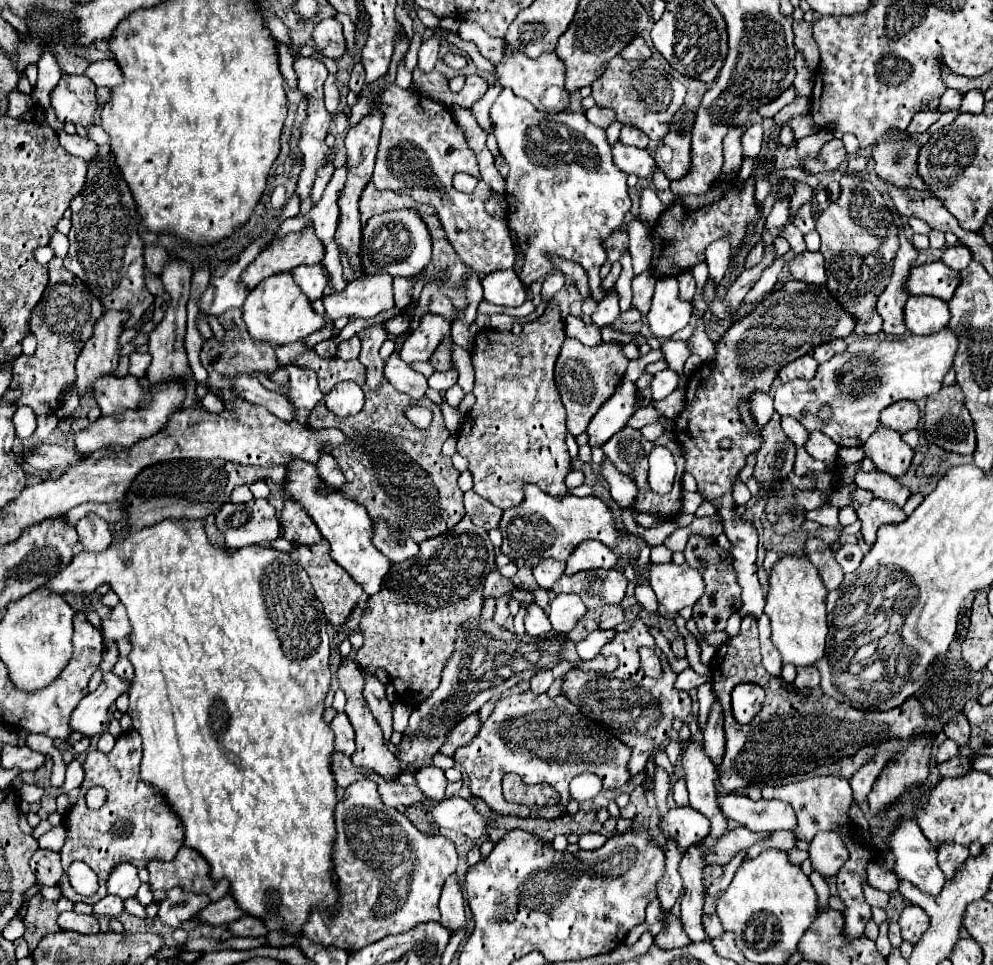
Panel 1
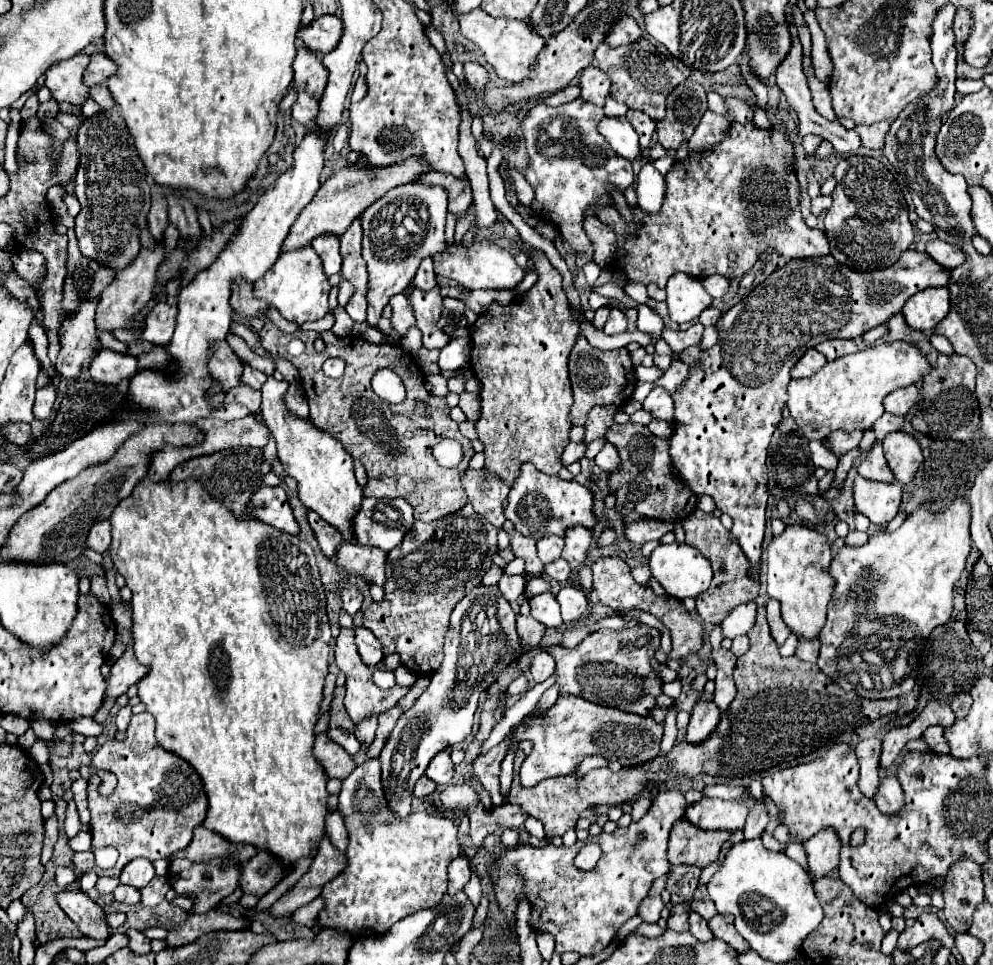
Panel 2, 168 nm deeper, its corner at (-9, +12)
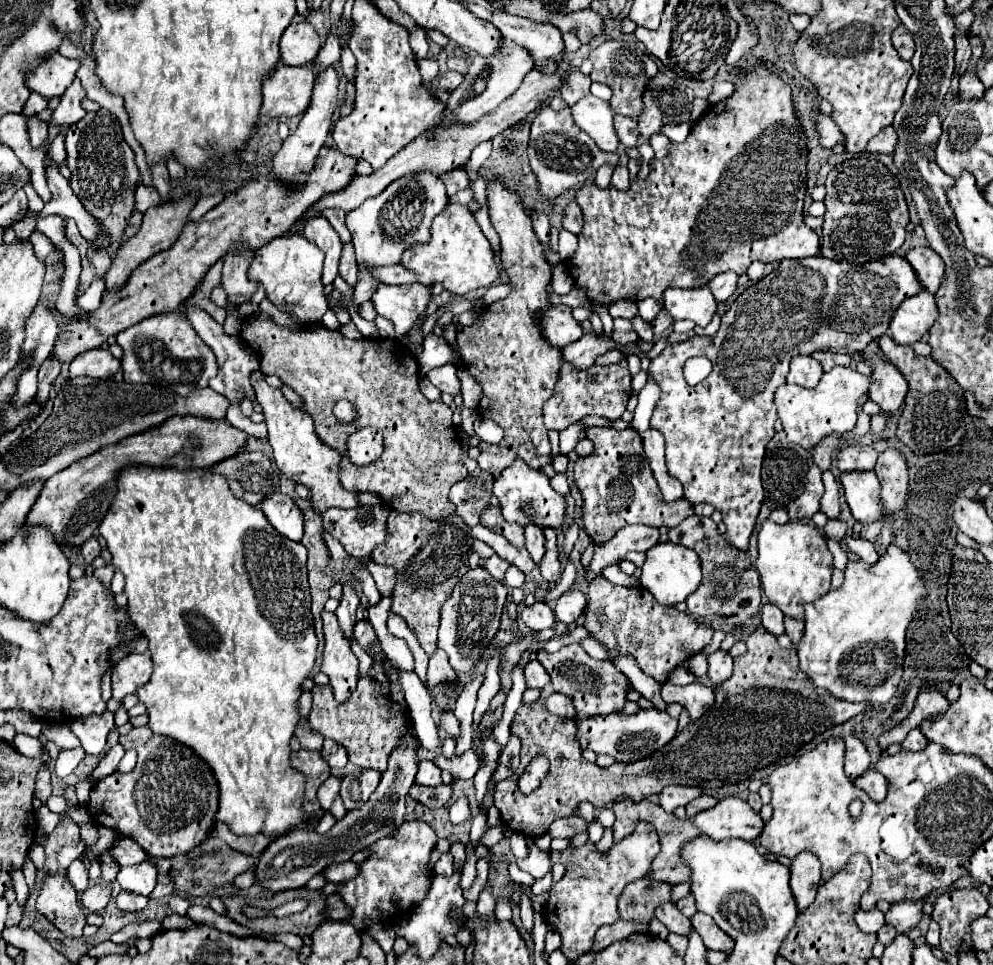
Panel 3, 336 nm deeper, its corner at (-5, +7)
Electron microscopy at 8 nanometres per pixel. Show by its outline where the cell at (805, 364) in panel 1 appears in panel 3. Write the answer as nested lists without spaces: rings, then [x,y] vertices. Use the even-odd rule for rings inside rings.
[[[794,356],[790,362],[788,384],[798,384],[804,388],[814,388],[820,382],[822,366],[810,356]]]

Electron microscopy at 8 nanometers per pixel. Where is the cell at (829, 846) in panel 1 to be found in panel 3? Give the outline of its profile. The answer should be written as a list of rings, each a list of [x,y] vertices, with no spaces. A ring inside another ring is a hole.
[[[810,852],[798,854],[798,858],[792,860],[790,866],[790,888],[792,896],[796,900],[798,912],[804,912],[816,896],[816,888],[820,884],[820,864],[818,858]]]

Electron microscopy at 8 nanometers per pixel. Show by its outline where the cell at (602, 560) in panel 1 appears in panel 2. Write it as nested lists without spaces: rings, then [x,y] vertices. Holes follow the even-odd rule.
[[[570,527],[570,531],[566,531],[564,535],[564,551],[562,557],[570,563],[572,571],[578,571],[584,567],[586,557],[592,549],[592,529],[588,527]]]

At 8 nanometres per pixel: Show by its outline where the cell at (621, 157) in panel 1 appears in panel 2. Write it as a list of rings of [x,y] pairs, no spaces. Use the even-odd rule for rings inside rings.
[[[606,117],[598,125],[598,131],[602,131],[606,141],[612,145],[612,149],[620,157],[634,161],[642,155],[642,149],[638,143],[638,133],[634,131],[634,127],[630,125],[630,121],[626,117],[614,117],[614,119]]]

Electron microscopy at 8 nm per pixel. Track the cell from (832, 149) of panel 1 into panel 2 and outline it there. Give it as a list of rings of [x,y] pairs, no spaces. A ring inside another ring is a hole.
[[[874,123],[874,125],[856,125],[854,131],[860,135],[864,147],[882,149],[882,139],[888,129],[890,129],[890,123]]]

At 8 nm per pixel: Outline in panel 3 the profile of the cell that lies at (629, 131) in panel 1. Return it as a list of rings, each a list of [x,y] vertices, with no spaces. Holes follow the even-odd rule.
[[[614,116],[614,130],[618,134],[618,140],[624,146],[636,146],[638,128],[636,128],[634,118],[630,118],[630,116]]]

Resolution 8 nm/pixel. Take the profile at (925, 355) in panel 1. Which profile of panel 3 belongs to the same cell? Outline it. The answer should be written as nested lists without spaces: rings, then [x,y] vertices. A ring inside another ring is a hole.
[[[832,368],[822,376],[816,388],[806,390],[794,384],[784,384],[774,394],[774,404],[778,408],[778,418],[784,426],[784,432],[790,442],[802,446],[804,450],[812,450],[826,436],[838,432],[850,432],[856,426],[858,398],[868,392],[870,378],[858,374],[852,368]]]

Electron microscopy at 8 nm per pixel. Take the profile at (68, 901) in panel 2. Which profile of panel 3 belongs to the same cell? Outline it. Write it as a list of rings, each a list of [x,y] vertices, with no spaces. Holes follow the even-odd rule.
[[[46,874],[42,890],[36,898],[36,908],[66,936],[82,936],[86,916],[78,902],[76,890],[60,874]]]

